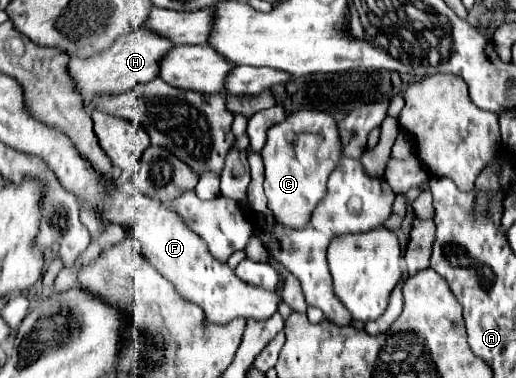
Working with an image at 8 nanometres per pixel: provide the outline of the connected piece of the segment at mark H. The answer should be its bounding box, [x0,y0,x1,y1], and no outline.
[68,27,172,107]

